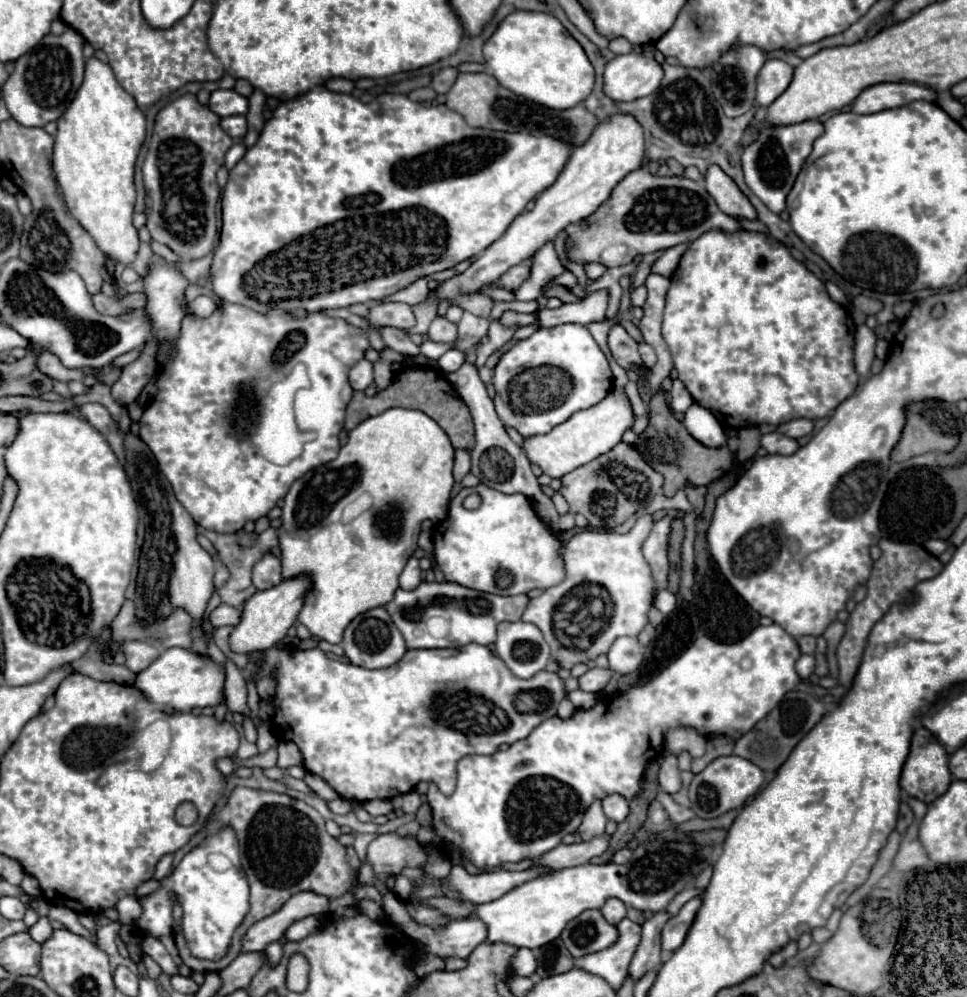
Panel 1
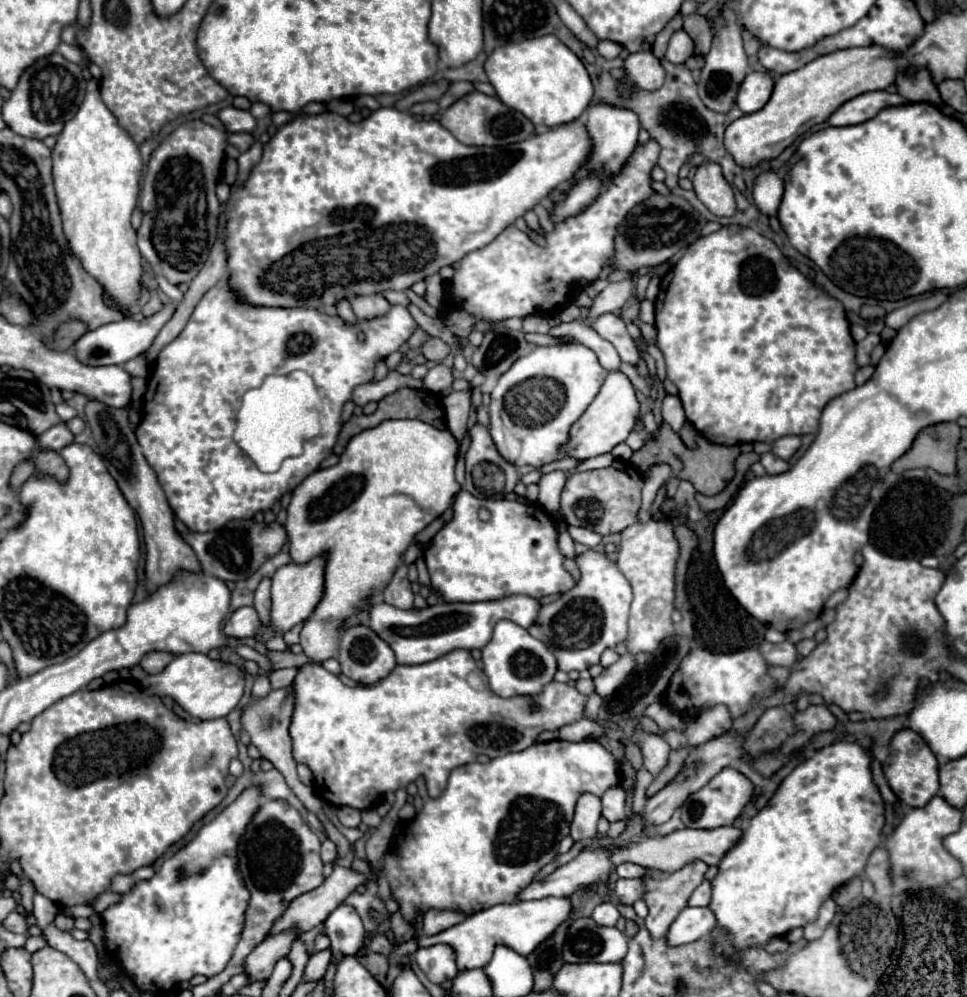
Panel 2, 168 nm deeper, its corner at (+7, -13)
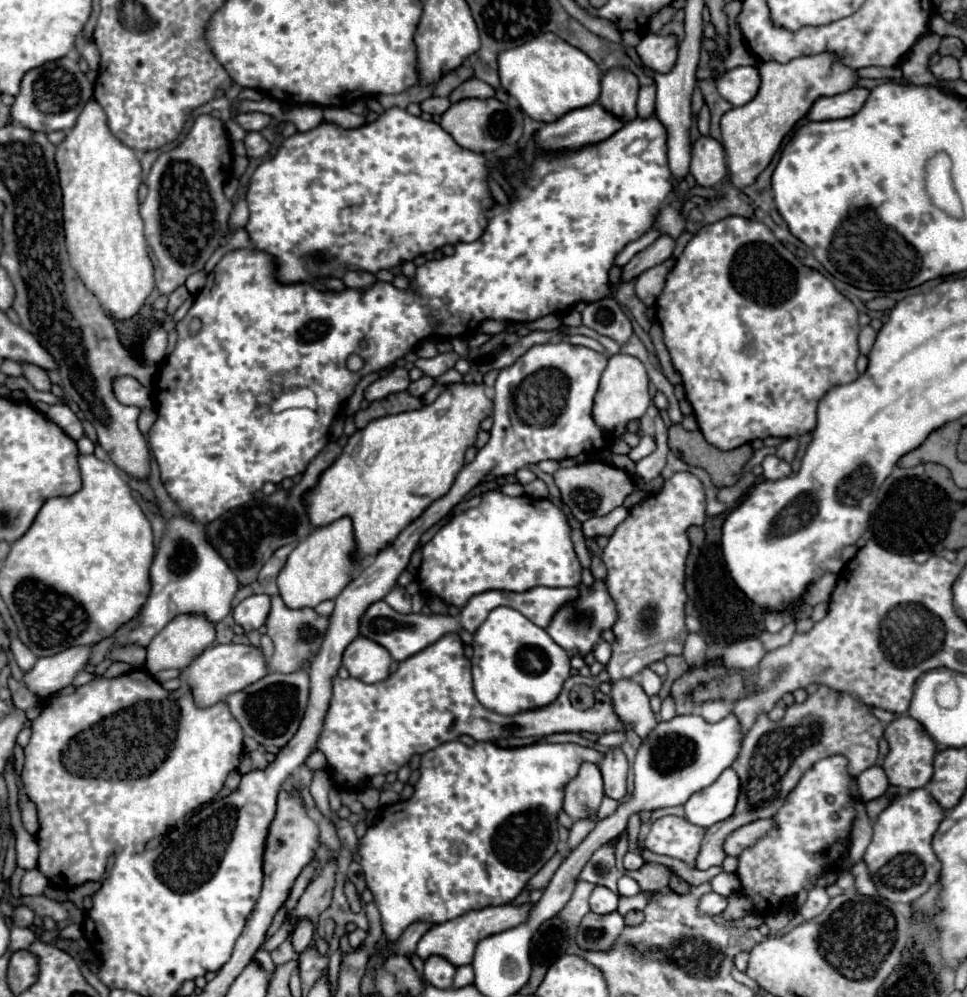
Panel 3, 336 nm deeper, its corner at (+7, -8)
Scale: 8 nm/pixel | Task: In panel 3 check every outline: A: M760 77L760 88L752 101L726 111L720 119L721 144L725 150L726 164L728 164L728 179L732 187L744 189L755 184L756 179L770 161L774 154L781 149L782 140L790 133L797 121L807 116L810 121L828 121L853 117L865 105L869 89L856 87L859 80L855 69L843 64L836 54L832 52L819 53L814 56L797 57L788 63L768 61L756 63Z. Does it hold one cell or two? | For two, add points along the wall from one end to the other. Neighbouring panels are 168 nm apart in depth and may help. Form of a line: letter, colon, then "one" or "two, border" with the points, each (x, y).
A: two, border (855, 86), (843, 92), (820, 96), (811, 105), (807, 115)

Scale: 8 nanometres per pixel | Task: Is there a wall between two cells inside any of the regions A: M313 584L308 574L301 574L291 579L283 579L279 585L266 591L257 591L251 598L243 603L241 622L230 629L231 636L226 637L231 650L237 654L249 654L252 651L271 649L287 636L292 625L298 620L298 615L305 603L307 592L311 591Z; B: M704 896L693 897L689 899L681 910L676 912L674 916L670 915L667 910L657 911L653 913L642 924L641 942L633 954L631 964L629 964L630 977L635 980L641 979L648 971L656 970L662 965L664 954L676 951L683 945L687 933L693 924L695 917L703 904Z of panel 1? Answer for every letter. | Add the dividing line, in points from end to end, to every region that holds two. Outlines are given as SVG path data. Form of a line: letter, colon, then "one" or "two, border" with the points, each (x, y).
A: one
B: two, border (671, 915), (661, 929), (660, 945), (664, 953)

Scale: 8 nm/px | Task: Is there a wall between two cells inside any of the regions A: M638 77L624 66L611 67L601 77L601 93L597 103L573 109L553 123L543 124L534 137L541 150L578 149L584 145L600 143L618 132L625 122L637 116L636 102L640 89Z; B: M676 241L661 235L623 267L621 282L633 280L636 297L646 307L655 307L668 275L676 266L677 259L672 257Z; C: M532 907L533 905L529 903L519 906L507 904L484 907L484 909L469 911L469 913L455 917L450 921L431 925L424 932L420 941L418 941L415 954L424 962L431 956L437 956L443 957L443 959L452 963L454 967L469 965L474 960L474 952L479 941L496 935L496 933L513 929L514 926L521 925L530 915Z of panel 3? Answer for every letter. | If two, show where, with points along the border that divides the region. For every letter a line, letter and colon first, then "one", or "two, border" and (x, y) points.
A: two, border (597, 103), (599, 102), (624, 122)
B: two, border (671, 257), (666, 258), (653, 267), (647, 268), (632, 279)
C: one

